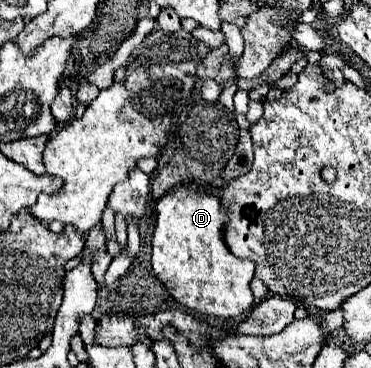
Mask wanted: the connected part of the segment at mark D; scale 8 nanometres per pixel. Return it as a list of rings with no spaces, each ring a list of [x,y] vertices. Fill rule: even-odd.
[[[178,185],[156,203],[156,227],[152,235],[152,269],[170,295],[184,307],[212,317],[236,319],[254,305],[250,281],[254,261],[238,259],[222,241],[226,209],[220,199],[204,193],[202,185]]]

